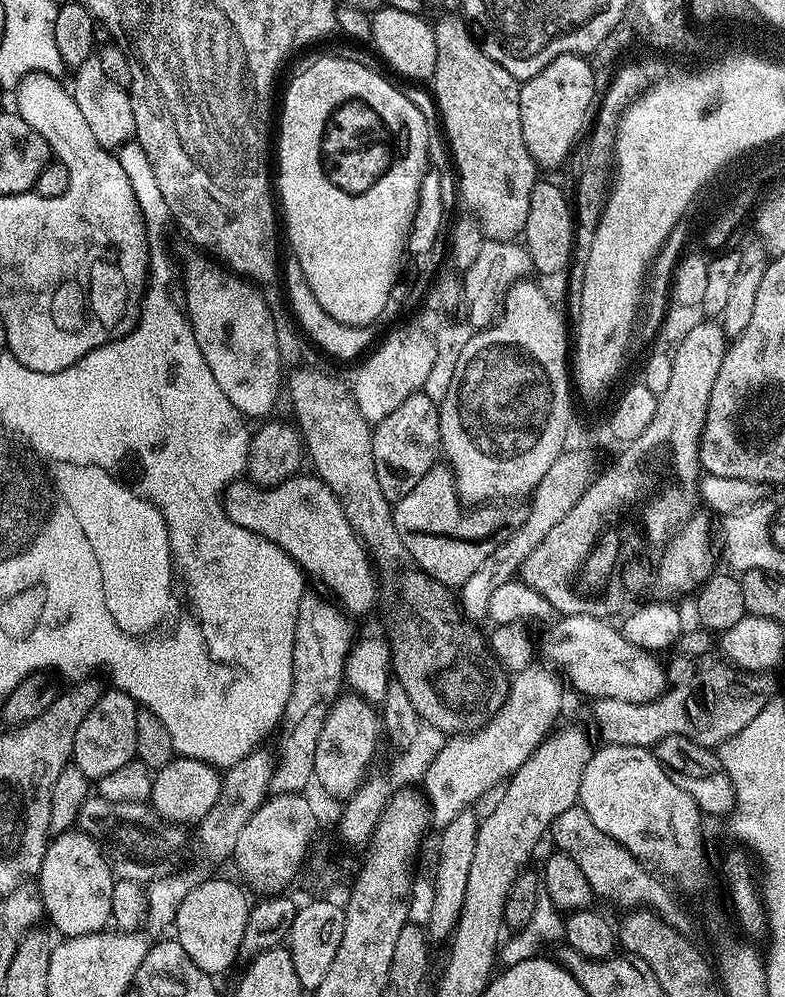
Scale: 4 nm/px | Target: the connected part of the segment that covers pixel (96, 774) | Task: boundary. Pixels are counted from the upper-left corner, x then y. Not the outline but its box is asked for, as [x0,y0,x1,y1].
[71,687,138,782]

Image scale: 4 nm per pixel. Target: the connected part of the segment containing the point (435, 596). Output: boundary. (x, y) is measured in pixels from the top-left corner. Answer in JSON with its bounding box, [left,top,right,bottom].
[379,570,510,734]

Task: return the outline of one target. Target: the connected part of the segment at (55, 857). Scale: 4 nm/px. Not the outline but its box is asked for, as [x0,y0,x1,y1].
[38,830,114,937]

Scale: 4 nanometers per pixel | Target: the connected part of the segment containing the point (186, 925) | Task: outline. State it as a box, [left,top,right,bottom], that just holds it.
[174,879,250,978]

